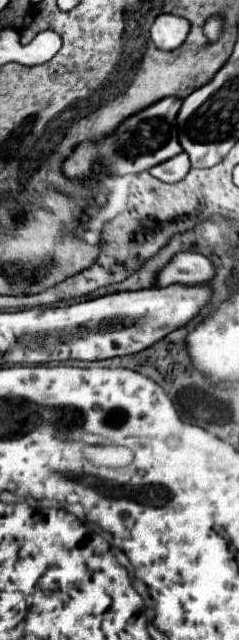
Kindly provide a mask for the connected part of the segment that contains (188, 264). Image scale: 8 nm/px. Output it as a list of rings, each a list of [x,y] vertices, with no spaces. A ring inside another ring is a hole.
[[[180,252],[176,254],[158,274],[158,286],[170,286],[170,284],[198,284],[208,282],[214,278],[214,266],[212,262],[194,252]]]

